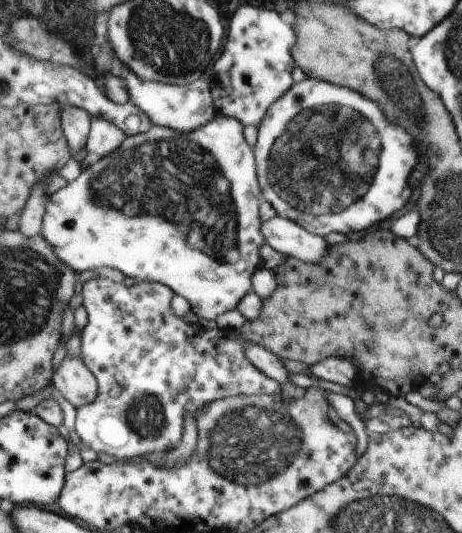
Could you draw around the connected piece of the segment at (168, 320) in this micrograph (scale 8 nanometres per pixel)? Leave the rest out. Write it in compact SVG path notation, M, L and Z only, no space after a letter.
M95 275L88 276L86 282L83 284L83 307L86 312L86 326L83 328L83 350L82 360L86 364L91 374L98 380L98 393L96 399L88 405L77 409L76 431L84 445L96 454L104 453L108 456L114 456L119 460L124 460L127 457L138 457L145 459L148 454L165 454L174 448L180 442L180 434L182 434L182 420L184 414L192 414L193 416L199 409L203 409L205 405L211 405L213 401L219 401L222 398L237 396L242 394L245 396L270 396L271 398L281 396L279 384L274 379L267 378L262 371L256 370L254 366L246 358L244 358L244 345L238 332L230 331L224 332L221 329L212 328L200 334L200 350L210 350L210 352L196 352L194 346L194 334L196 330L190 324L184 324L178 316L172 314L170 308L170 300L174 296L174 292L170 287L159 284L158 282L139 282L132 284L132 286L124 286L123 283L116 284L105 278L99 278Z

